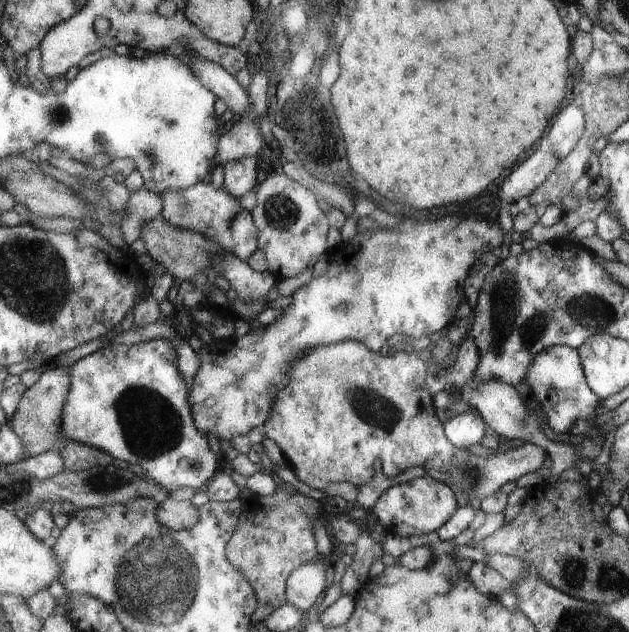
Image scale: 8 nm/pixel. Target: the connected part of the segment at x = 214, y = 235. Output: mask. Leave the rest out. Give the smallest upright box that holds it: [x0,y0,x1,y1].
[159,178,242,240]

